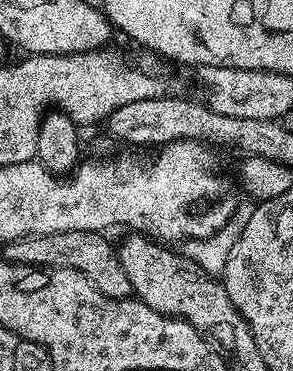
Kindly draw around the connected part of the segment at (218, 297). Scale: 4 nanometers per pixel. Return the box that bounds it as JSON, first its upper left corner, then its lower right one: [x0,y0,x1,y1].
[116,232,237,343]

